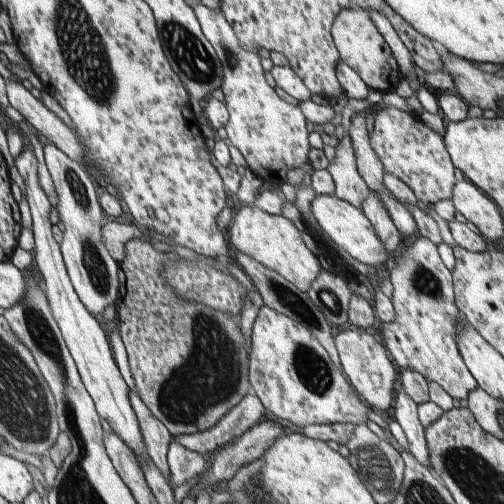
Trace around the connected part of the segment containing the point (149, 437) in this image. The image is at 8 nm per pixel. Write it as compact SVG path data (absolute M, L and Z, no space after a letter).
M130 391L128 394L130 405L133 406L137 420L140 422L142 439L145 442L145 450L149 458L155 462L158 469L163 472L165 479L170 483L167 453L172 441L168 428L162 424L147 408L147 405L139 398L139 395Z

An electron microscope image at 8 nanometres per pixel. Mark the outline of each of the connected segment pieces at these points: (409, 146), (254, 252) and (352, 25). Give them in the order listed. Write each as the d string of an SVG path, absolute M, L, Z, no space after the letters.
M392 106L376 108L375 118L374 132L369 140L372 150L382 162L384 172L389 172L409 186L419 204L435 205L439 200L451 200L457 180L444 138L428 128L419 116Z
M240 204L235 208L233 221L227 232L236 251L248 254L258 263L278 272L301 292L308 293L320 275L319 258L304 244L300 230L282 215L268 214L252 204Z
M352 7L342 10L332 24L331 34L339 58L346 62L370 89L374 88L382 94L395 91L395 87L402 79L400 68L390 46L386 44L365 9Z

